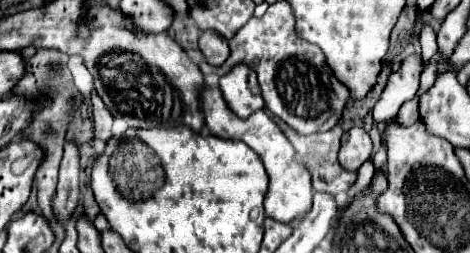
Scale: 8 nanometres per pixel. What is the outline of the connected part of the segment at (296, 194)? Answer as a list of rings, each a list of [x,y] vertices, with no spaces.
[[[205,87],[201,93],[201,107],[205,113],[205,125],[211,135],[221,137],[221,139],[233,139],[233,141],[243,141],[249,145],[259,159],[263,161],[267,175],[269,175],[269,191],[265,197],[265,213],[267,217],[273,217],[279,223],[295,223],[301,217],[305,217],[311,209],[311,181],[309,181],[309,171],[295,159],[295,149],[287,141],[287,137],[281,133],[281,129],[273,123],[273,119],[261,111],[253,113],[249,119],[239,119],[227,105],[225,99],[221,97],[221,91],[215,87]]]

